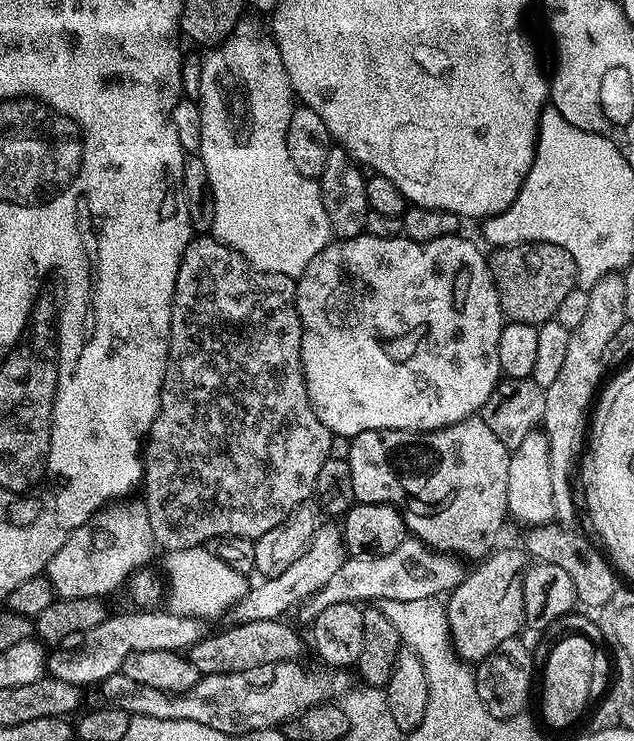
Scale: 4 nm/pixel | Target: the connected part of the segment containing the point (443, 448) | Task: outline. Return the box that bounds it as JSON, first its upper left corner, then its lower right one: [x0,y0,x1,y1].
[347,418,510,562]

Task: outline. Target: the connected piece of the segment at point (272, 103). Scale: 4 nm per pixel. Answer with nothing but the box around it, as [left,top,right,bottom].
[198,22,333,278]

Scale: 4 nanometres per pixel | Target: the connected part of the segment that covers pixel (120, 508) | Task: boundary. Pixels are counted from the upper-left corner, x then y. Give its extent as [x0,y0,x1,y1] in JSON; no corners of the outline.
[46,502,154,599]

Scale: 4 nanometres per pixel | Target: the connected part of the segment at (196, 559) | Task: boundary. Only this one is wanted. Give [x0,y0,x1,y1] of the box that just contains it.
[164,545,250,620]

